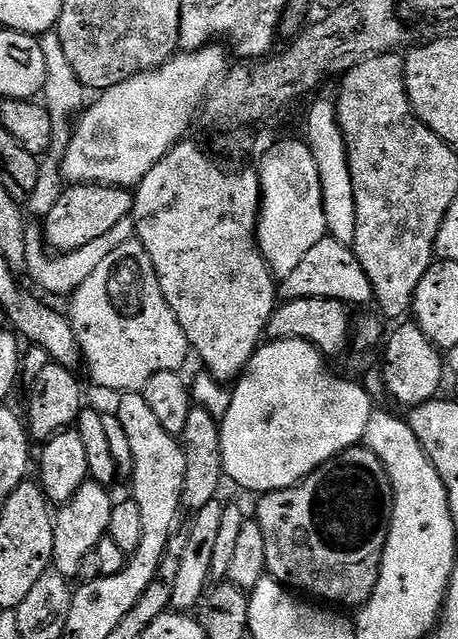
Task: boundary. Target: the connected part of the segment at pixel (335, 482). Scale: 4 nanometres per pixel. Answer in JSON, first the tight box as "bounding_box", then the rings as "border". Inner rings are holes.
{"bounding_box":[256,446,394,610],"border":[[[359,446],[344,450],[328,463],[321,464],[296,486],[261,493],[257,500],[256,519],[260,530],[264,530],[264,554],[269,575],[299,593],[311,592],[322,599],[319,601],[343,609],[357,610],[368,602],[380,578],[380,566],[394,513],[394,491],[386,468],[370,448]]]}

